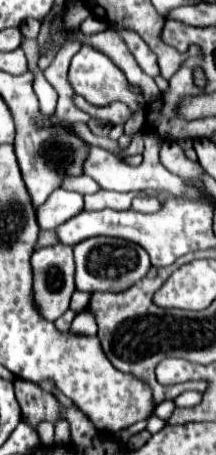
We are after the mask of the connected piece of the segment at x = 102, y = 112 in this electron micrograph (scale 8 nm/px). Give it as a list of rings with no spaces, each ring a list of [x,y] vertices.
[[[75,95],[73,101],[75,101],[75,105],[77,105],[81,111],[89,113],[89,115],[95,117],[95,119],[107,121],[107,123],[111,123],[111,125],[119,125],[119,123],[125,123],[125,121],[129,119],[129,107],[125,107],[125,103],[111,103],[111,105],[107,105],[107,107],[95,107],[95,105],[87,103],[87,101],[85,101],[83,97],[79,97],[79,95]]]

